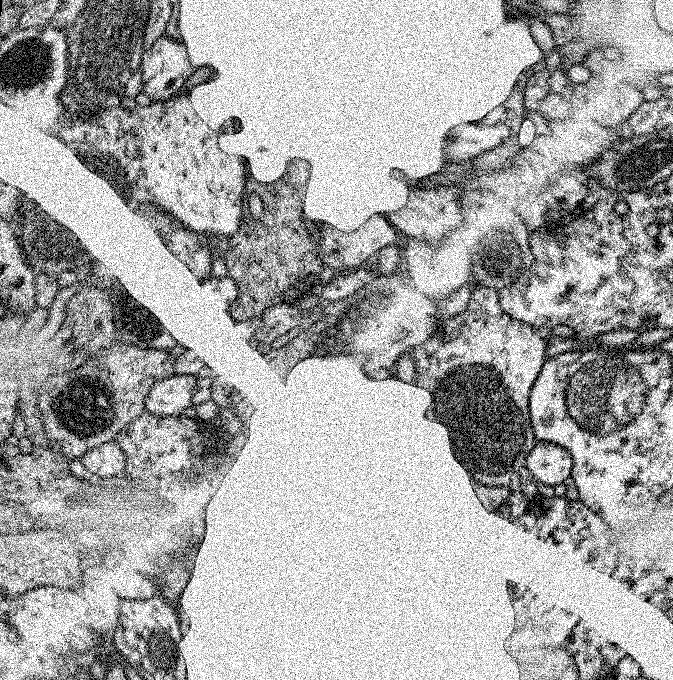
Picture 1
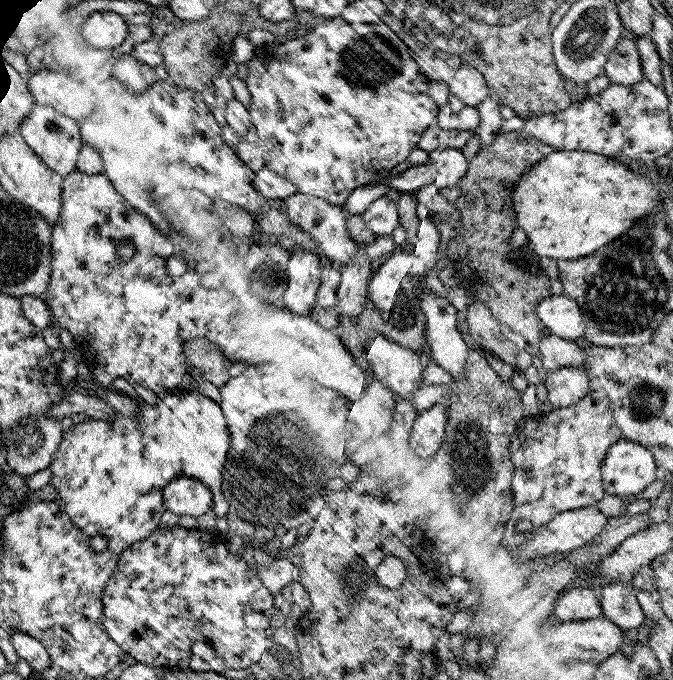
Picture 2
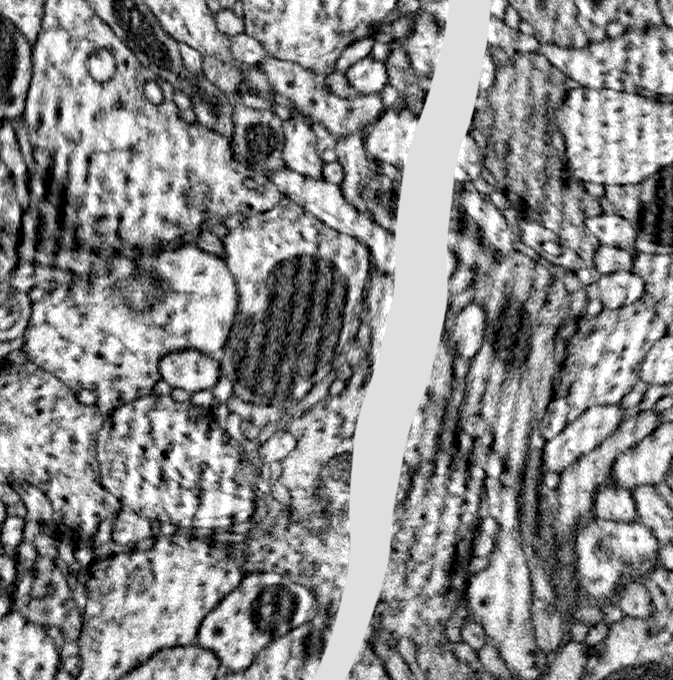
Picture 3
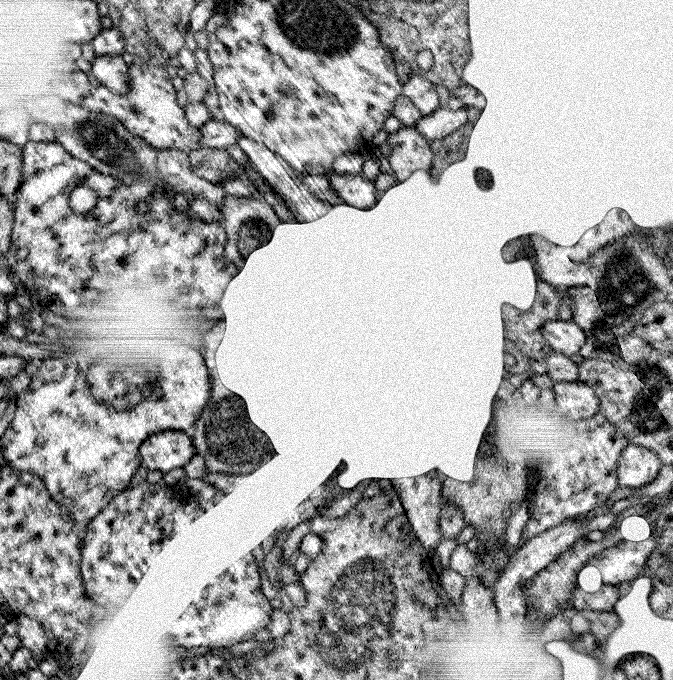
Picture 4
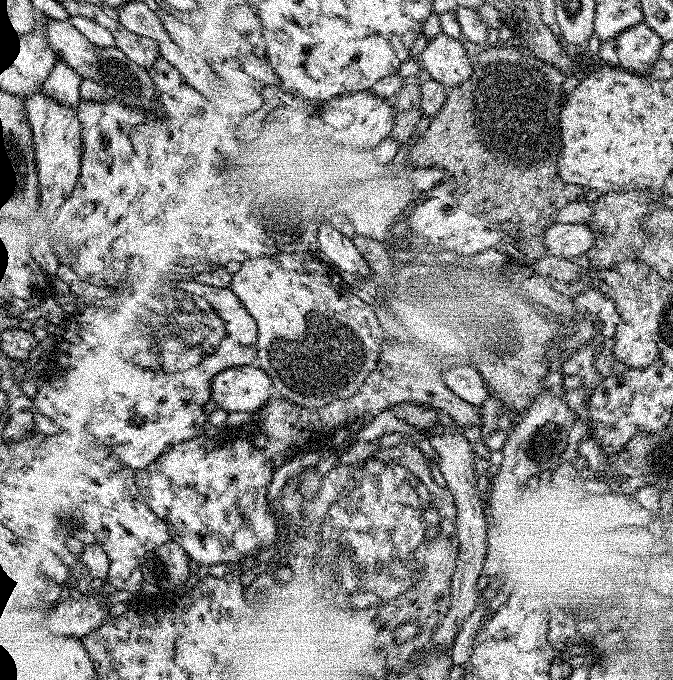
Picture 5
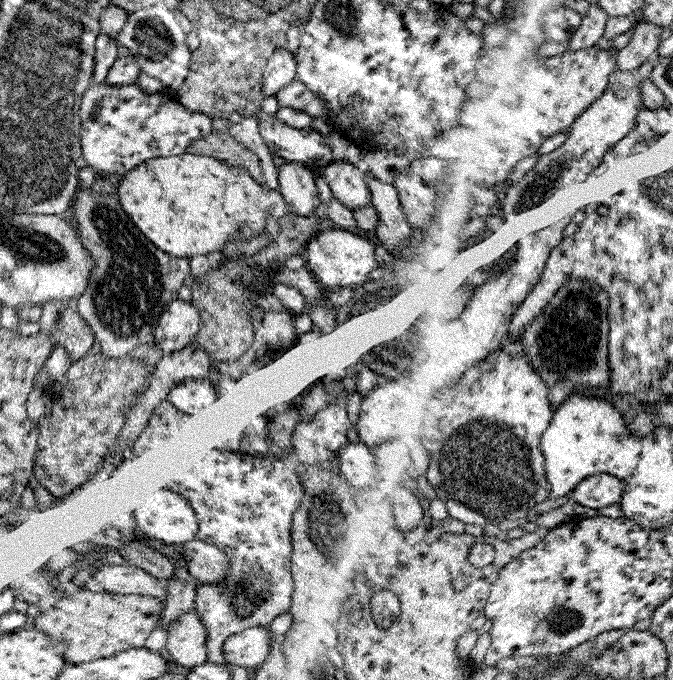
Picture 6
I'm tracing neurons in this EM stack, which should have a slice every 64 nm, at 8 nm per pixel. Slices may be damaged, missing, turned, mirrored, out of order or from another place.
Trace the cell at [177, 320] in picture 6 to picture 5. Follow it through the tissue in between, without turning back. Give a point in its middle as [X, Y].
[570, 241]

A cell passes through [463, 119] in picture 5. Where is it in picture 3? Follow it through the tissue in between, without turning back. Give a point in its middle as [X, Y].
[541, 187]

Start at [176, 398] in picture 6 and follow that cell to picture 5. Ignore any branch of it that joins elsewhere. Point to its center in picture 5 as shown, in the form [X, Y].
[632, 341]

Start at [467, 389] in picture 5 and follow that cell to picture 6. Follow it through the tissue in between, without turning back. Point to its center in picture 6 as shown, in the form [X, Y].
[357, 463]

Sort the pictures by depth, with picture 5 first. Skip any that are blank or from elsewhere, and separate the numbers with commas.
5, 1, 4, 3, 2, 6

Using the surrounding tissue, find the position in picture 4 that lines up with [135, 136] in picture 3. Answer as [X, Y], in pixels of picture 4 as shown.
[122, 250]

